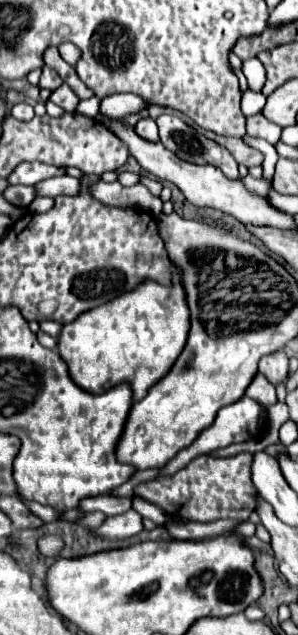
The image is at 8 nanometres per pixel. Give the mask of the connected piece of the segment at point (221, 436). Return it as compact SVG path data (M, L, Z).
M242 396L238 402L234 402L230 406L224 406L218 412L214 424L208 430L202 430L202 434L186 450L182 450L182 454L178 454L178 458L174 458L174 462L166 464L166 468L162 468L158 472L158 476L174 475L174 472L178 472L180 468L184 468L196 456L210 454L210 452L220 450L220 448L226 448L226 446L230 446L234 442L244 442L244 440L250 440L250 438L260 438L264 434L264 430L258 428L258 418L260 418L260 404L256 400L252 400L252 398L248 398L248 396Z

